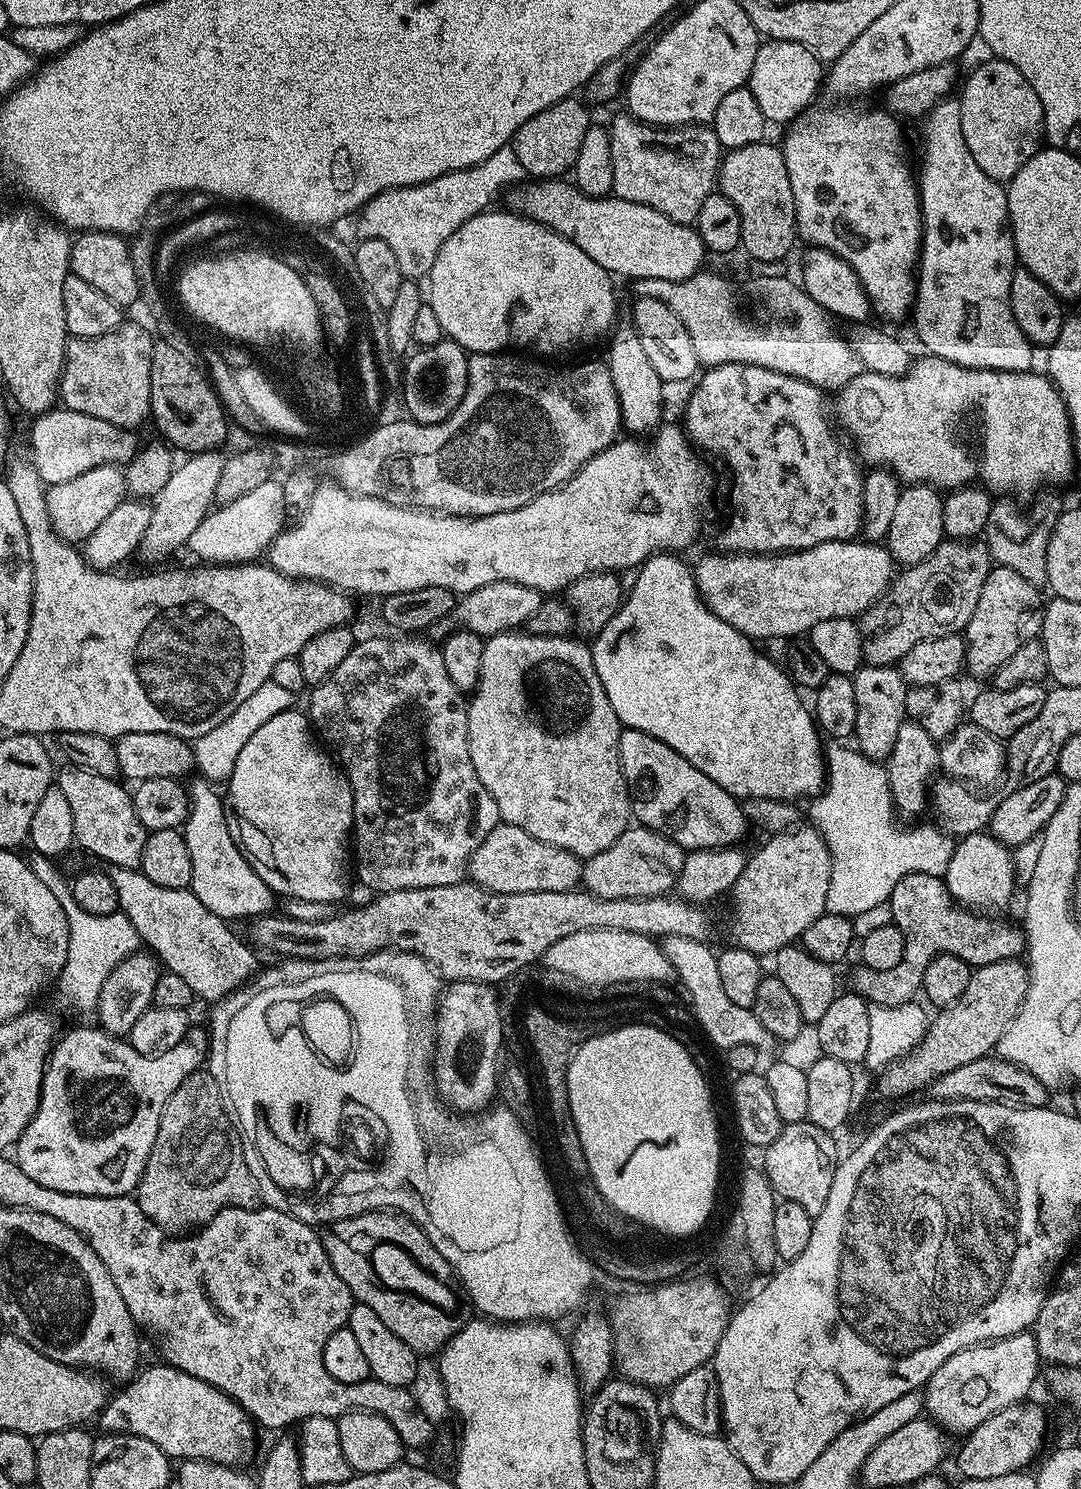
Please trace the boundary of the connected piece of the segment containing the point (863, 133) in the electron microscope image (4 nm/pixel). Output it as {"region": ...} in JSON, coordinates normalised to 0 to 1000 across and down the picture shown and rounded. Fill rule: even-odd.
{"region":[[[784,70],[748,71],[728,84],[723,96],[731,128],[735,128],[736,154],[745,165],[768,168],[794,184],[806,209],[818,215],[833,215],[845,209],[847,183],[851,177],[851,130],[846,113],[836,105],[833,81],[810,73],[787,73]]]}

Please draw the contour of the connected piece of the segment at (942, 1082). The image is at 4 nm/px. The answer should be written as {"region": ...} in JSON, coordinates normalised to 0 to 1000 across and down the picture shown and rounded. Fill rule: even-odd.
{"region":[[[915,708],[901,713],[894,713],[894,716],[886,716],[886,719],[879,719],[879,721],[869,723],[857,731],[863,739],[911,739],[914,741],[935,741],[938,744],[969,744],[970,743],[971,731],[957,721],[953,721],[945,716],[925,709]]]}

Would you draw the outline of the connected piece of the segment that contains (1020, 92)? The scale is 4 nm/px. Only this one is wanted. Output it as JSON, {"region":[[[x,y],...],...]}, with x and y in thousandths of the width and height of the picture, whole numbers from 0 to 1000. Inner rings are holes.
{"region":[[[914,39],[911,43],[907,43],[891,54],[886,62],[888,76],[890,77],[890,93],[894,93],[894,98],[897,98],[897,103],[901,103],[901,109],[916,117],[916,120],[932,122],[953,109],[953,106],[964,99],[966,91],[966,77],[964,77],[964,69],[960,69],[960,63],[957,63],[957,58],[945,52],[945,47],[942,47],[934,42]]]}

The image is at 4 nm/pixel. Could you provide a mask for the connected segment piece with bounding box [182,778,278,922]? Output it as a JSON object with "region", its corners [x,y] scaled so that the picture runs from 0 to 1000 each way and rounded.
{"region":[[[180,523],[172,527],[175,544],[168,554],[172,571],[176,573],[177,599],[194,614],[202,614],[202,617],[212,619],[249,615],[257,606],[255,600],[239,590],[216,563],[213,563],[207,539],[204,533],[196,530],[197,525]]]}

